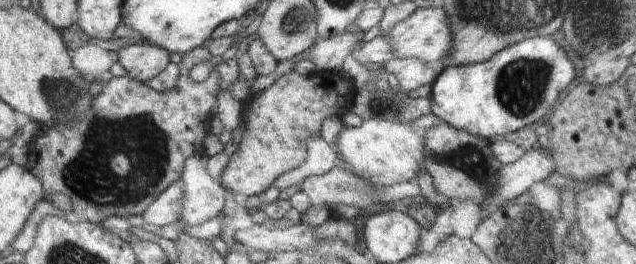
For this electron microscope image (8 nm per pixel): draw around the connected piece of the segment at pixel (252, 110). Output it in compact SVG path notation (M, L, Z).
M292 70L276 79L260 94L250 94L241 102L241 116L244 123L242 139L238 143L238 148L230 151L228 165L222 172L220 184L226 193L231 193L237 199L259 195L274 186L275 181L280 179L282 174L301 166L307 156L307 142L310 136L314 138L320 136L322 122L334 118L340 120L341 114L350 110L357 81L334 71L316 70L309 76L302 76Z

